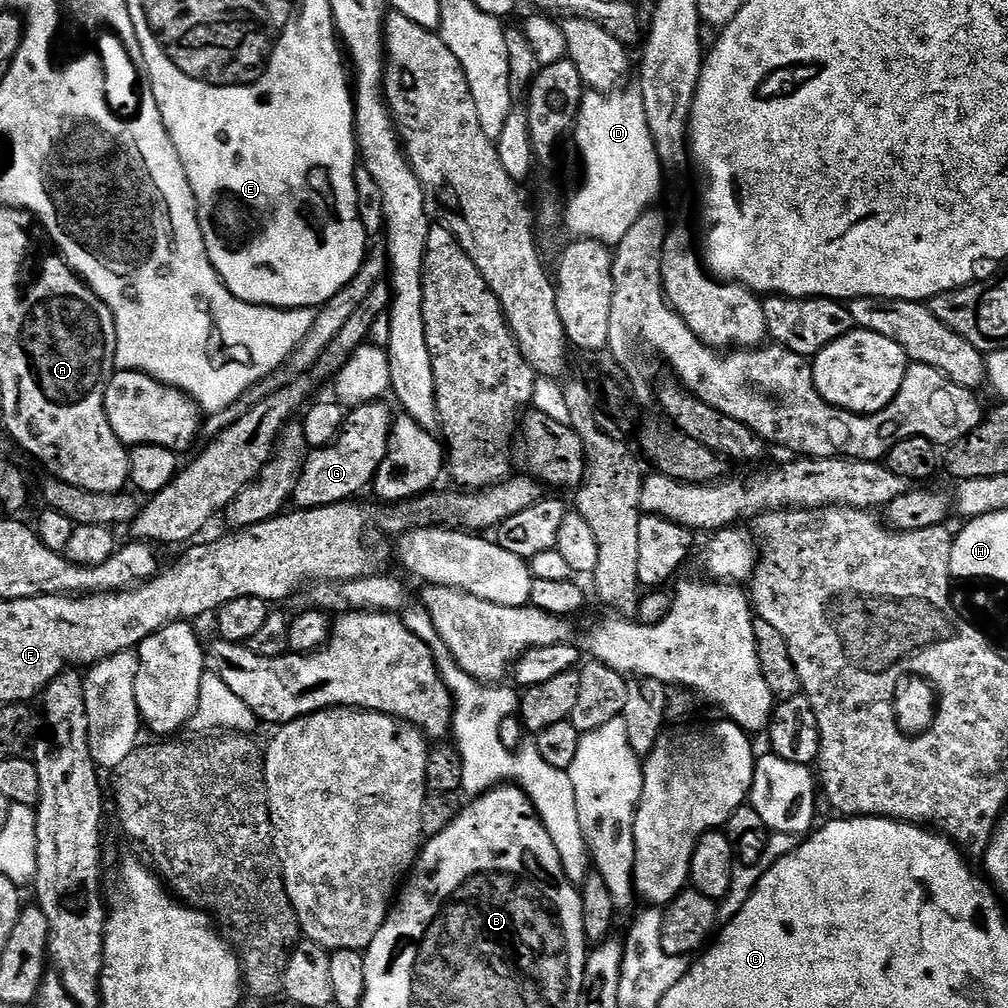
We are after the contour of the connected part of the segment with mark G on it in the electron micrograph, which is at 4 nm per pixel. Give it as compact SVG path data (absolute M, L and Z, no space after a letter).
M384 402L358 405L347 413L342 427L335 440L323 448L312 448L304 457L304 465L300 471L300 477L296 483L294 504L297 509L321 508L331 504L343 504L351 501L364 487L375 481L377 472L384 465L390 451L388 439L394 436L394 415Z

